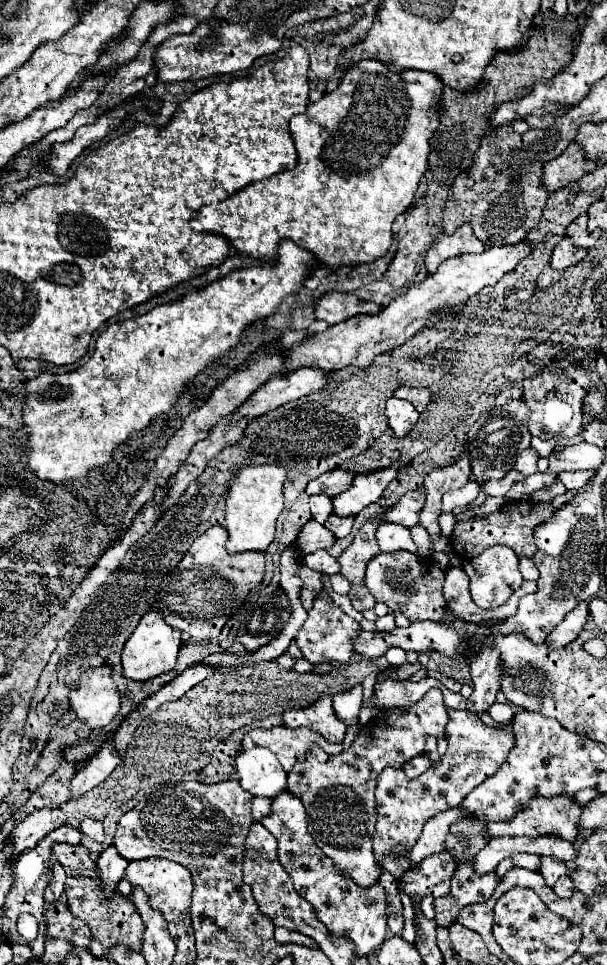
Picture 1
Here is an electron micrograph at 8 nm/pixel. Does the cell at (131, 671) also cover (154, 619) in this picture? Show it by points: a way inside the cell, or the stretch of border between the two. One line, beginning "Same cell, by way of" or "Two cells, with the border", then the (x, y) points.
Same cell, by way of (134, 664), (156, 631)

